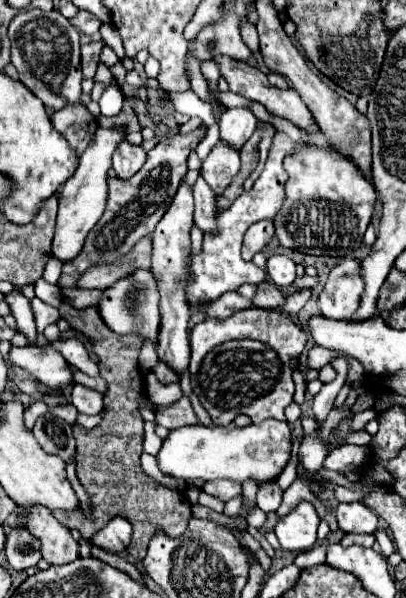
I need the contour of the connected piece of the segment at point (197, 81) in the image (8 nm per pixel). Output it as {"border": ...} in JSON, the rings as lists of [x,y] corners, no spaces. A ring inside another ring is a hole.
{"border":[[[189,51],[187,57],[185,57],[185,61],[187,61],[187,67],[189,67],[189,75],[191,75],[191,89],[199,95],[201,101],[205,101],[205,103],[215,103],[213,95],[207,91],[207,81],[205,81],[205,77],[201,75],[197,57],[191,55],[191,51]]]}

